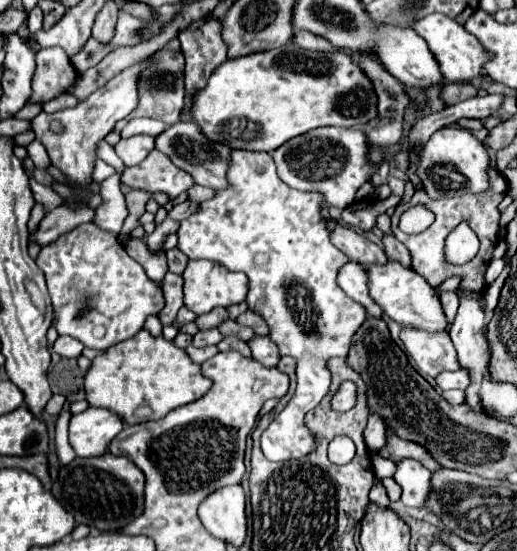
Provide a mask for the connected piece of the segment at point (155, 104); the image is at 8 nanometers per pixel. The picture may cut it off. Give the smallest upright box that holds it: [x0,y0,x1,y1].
[114,39,185,131]

